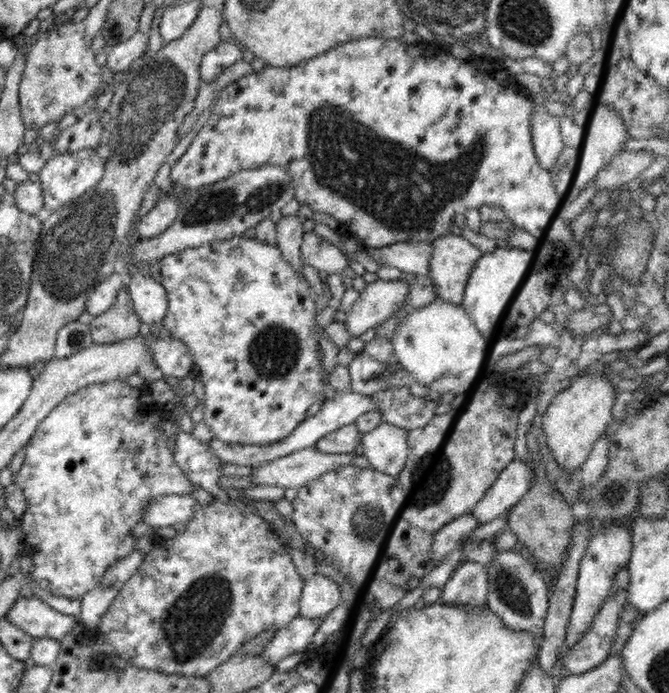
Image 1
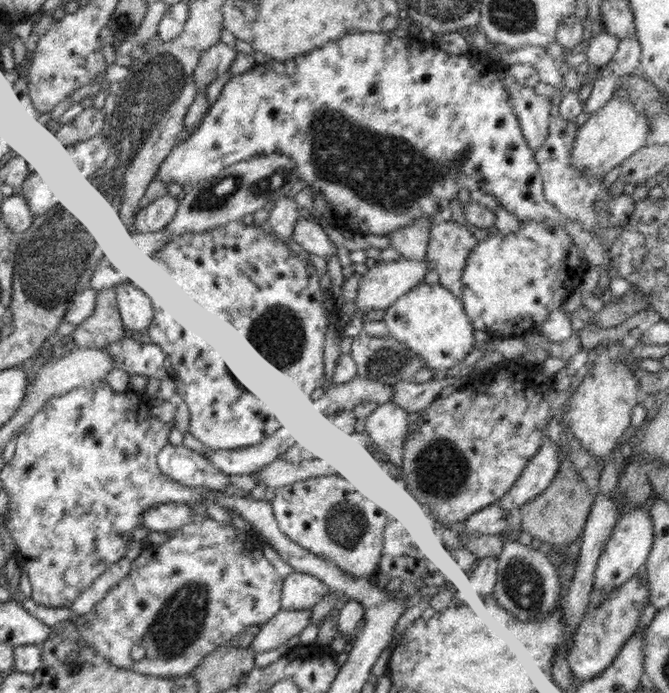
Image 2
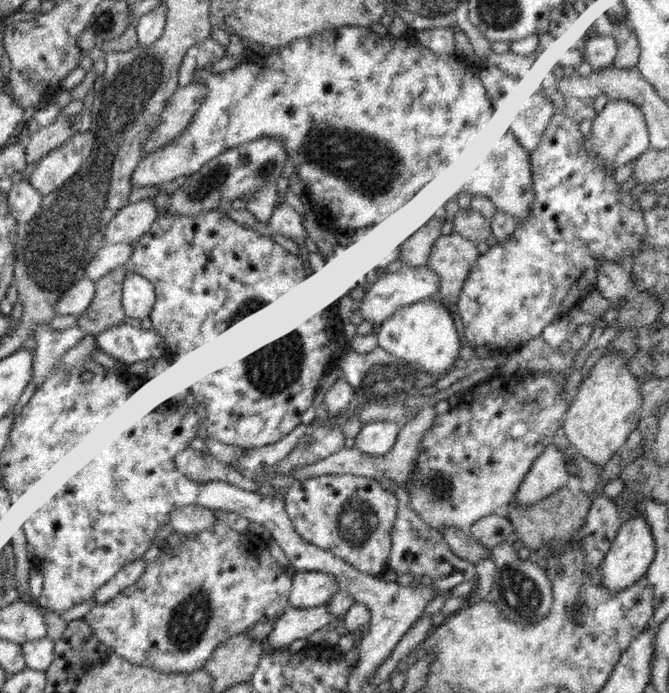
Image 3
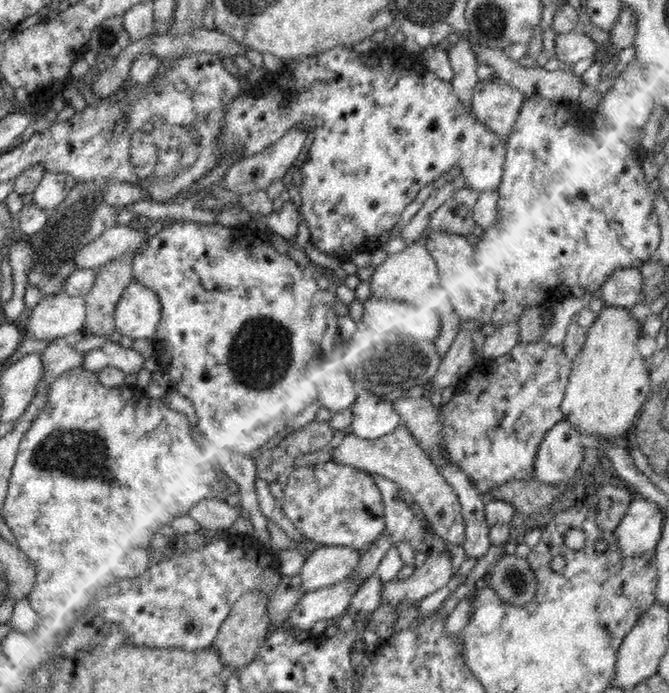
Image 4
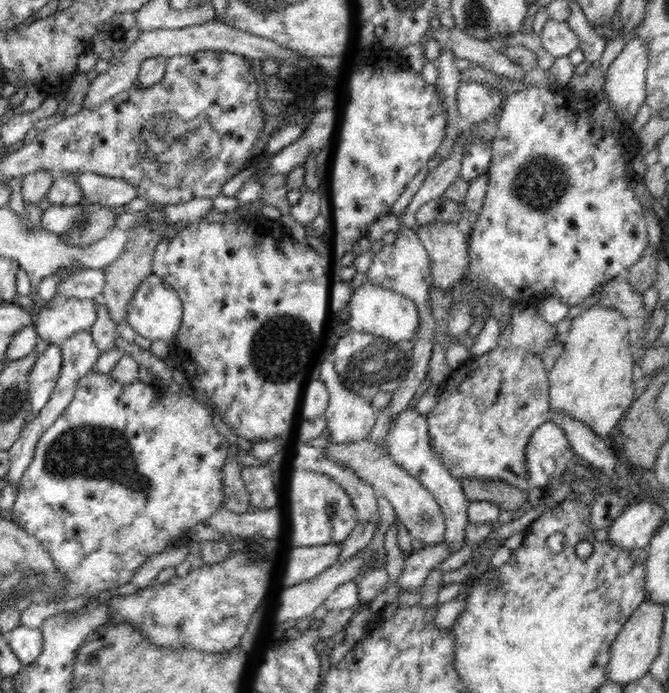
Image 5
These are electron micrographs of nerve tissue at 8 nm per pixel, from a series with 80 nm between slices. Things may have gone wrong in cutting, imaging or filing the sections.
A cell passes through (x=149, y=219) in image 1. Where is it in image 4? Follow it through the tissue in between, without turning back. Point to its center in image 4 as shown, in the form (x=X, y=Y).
(x=118, y=240)

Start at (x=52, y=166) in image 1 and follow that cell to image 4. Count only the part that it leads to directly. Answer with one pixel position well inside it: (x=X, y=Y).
(x=54, y=188)

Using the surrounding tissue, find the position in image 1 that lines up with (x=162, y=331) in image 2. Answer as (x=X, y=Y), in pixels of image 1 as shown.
(x=179, y=326)

